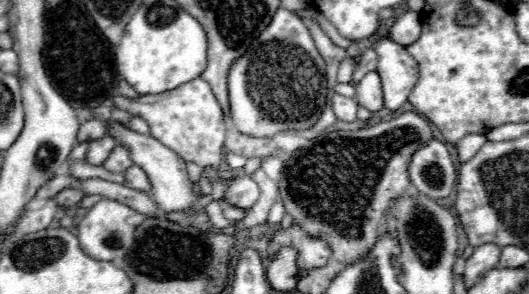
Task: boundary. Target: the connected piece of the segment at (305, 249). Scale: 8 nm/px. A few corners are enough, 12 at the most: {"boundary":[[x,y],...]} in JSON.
{"boundary":[[300,224],[278,228],[268,258],[284,246],[298,252],[296,266],[314,270],[328,262],[332,248]]}

